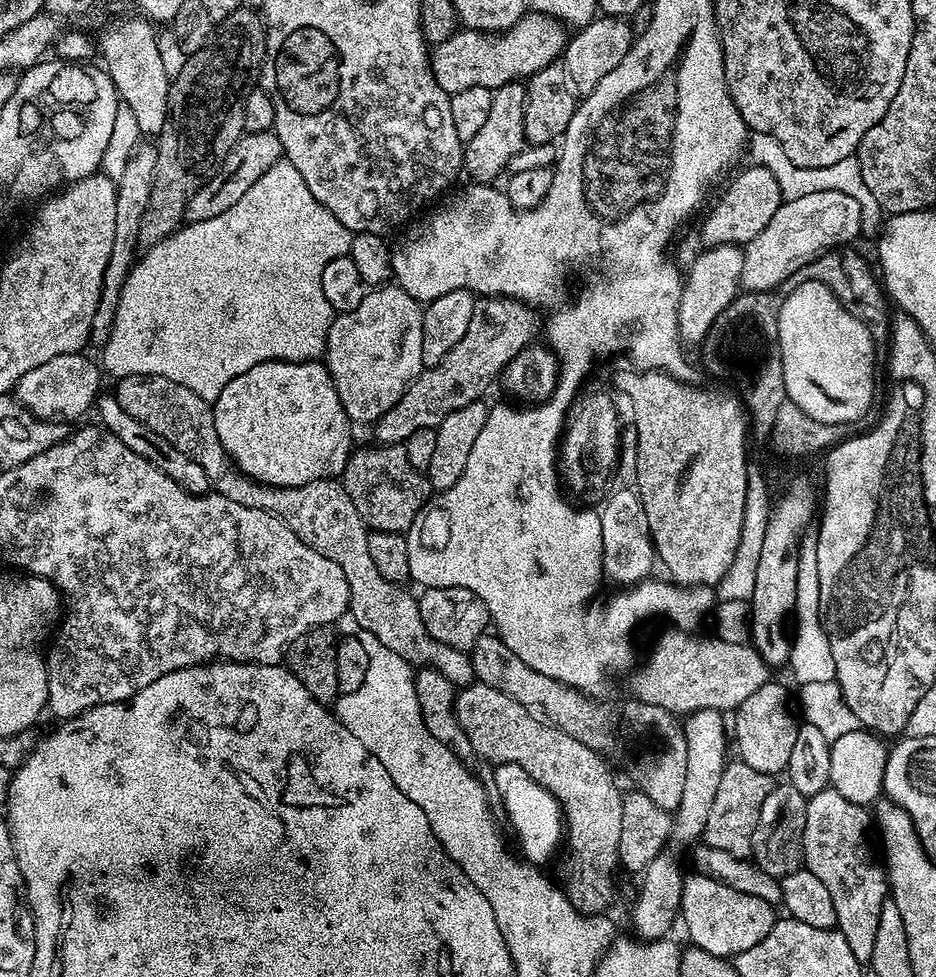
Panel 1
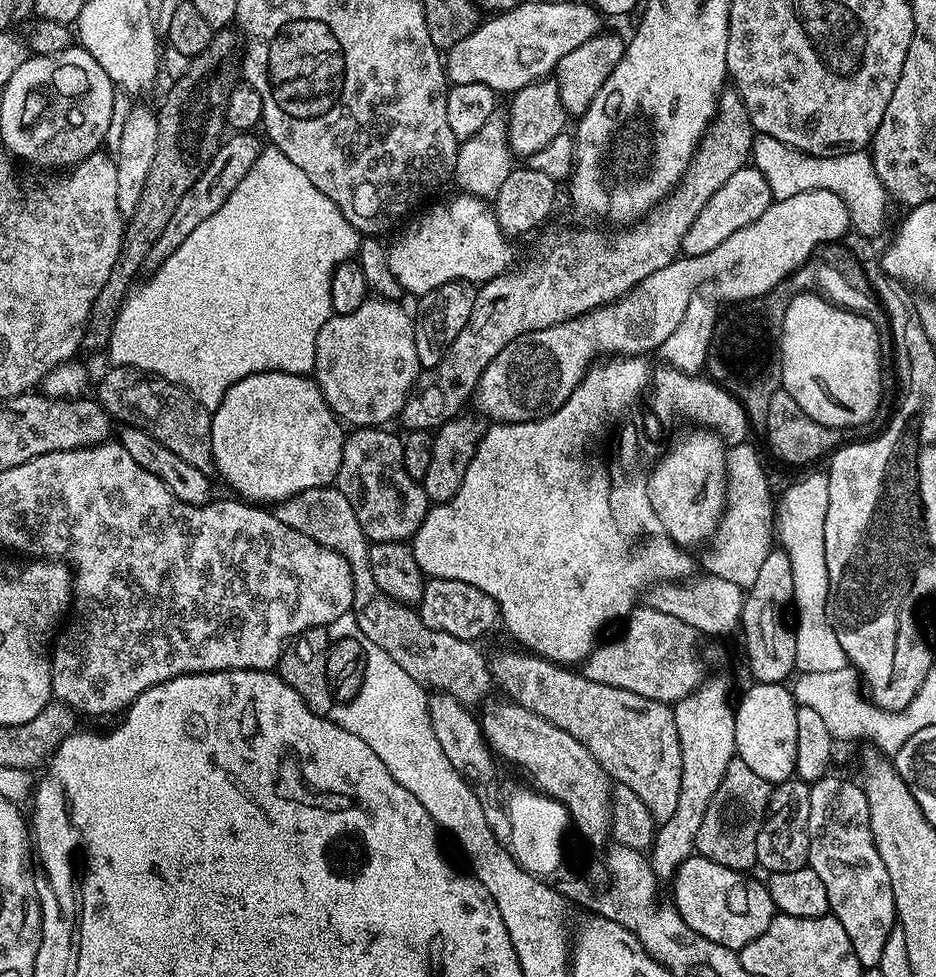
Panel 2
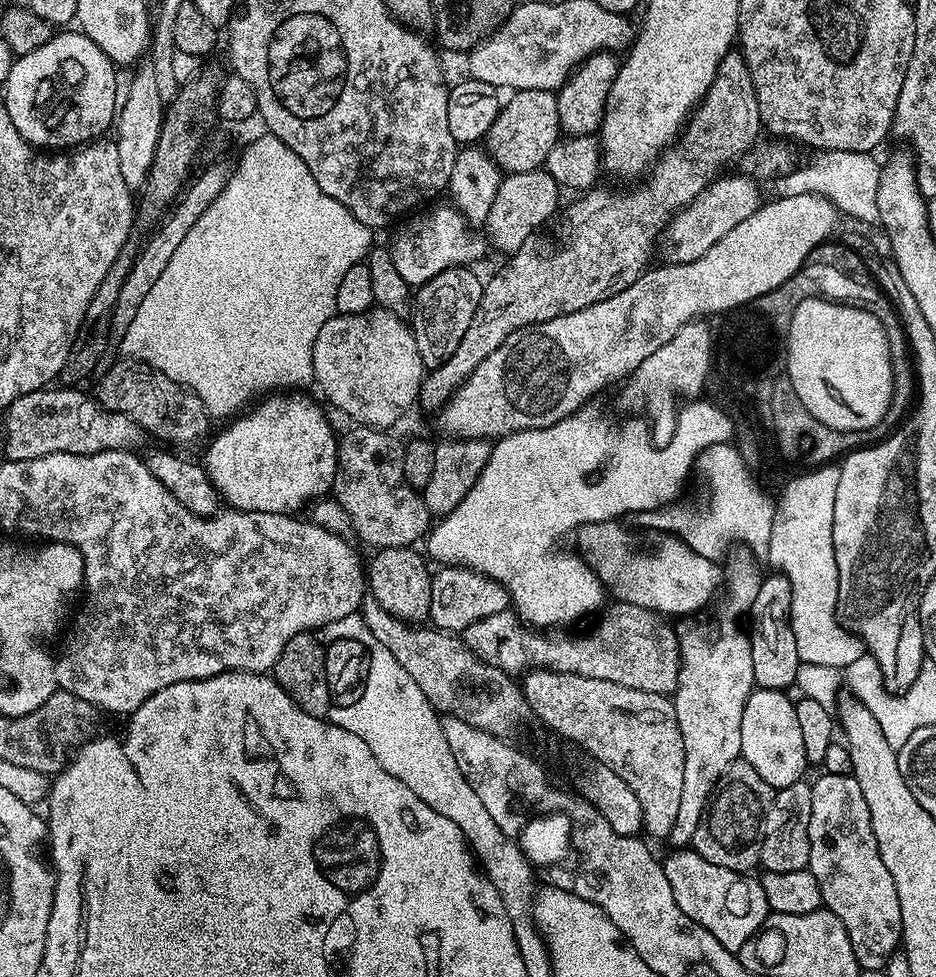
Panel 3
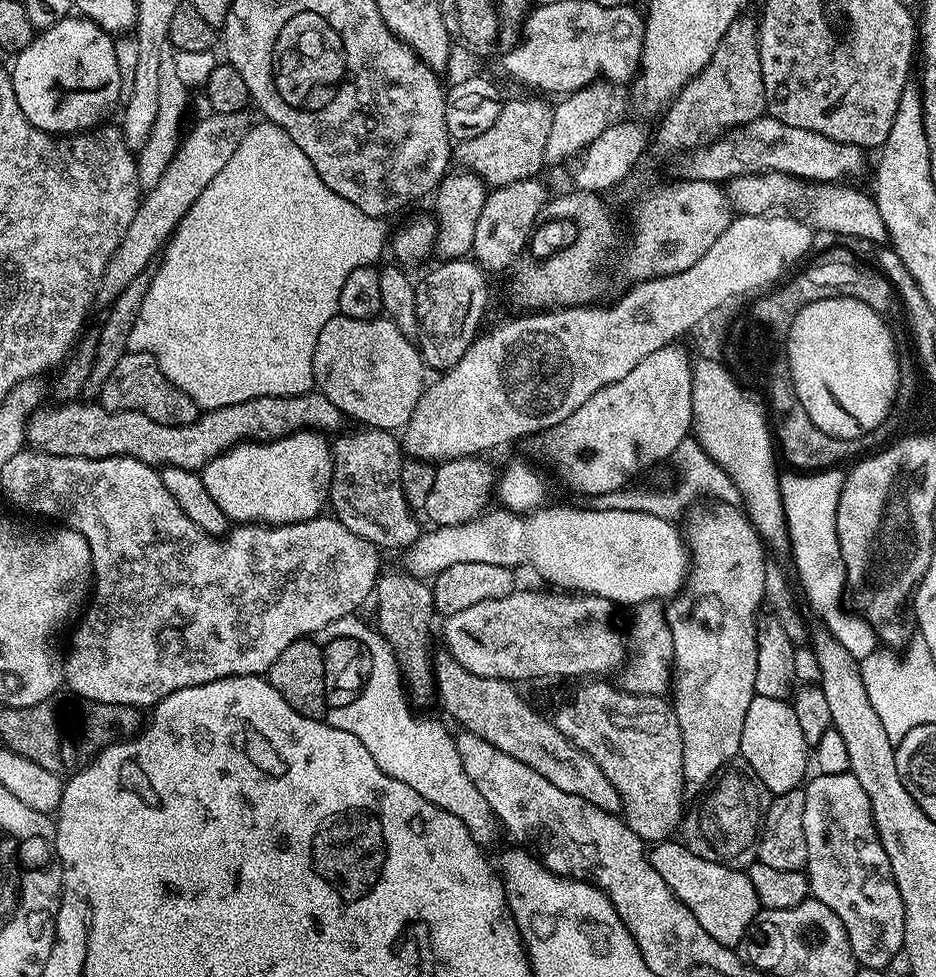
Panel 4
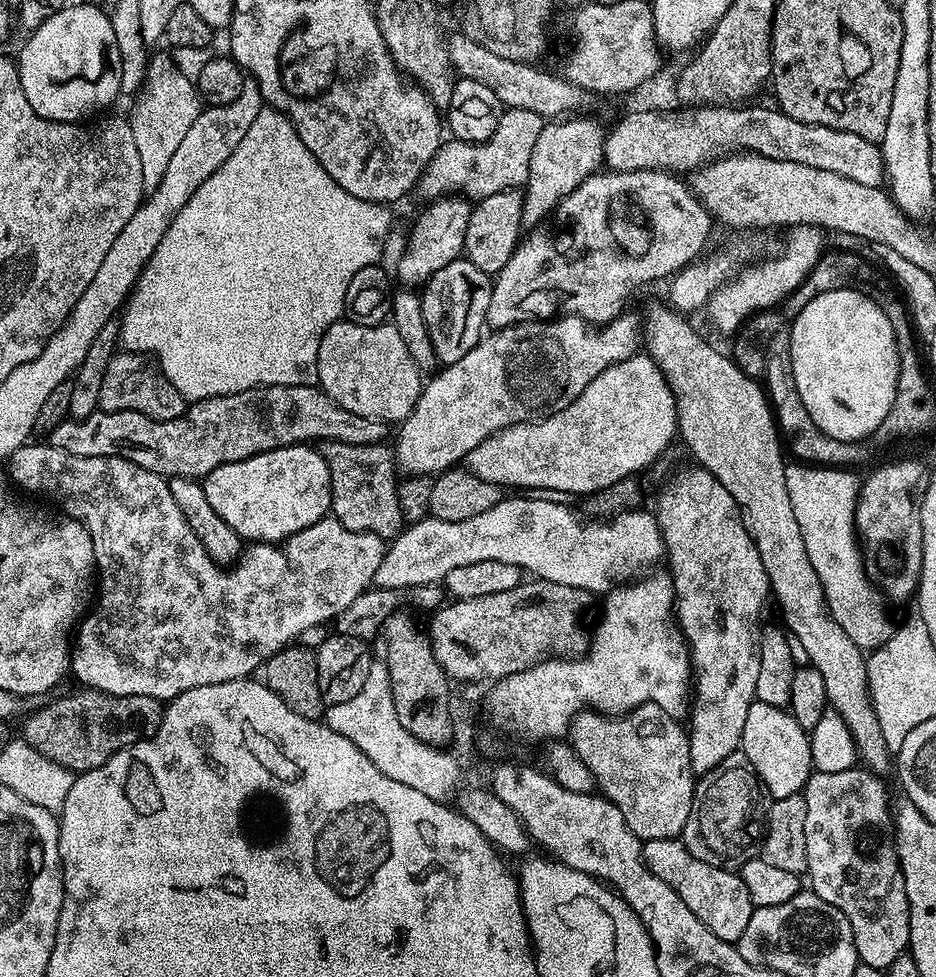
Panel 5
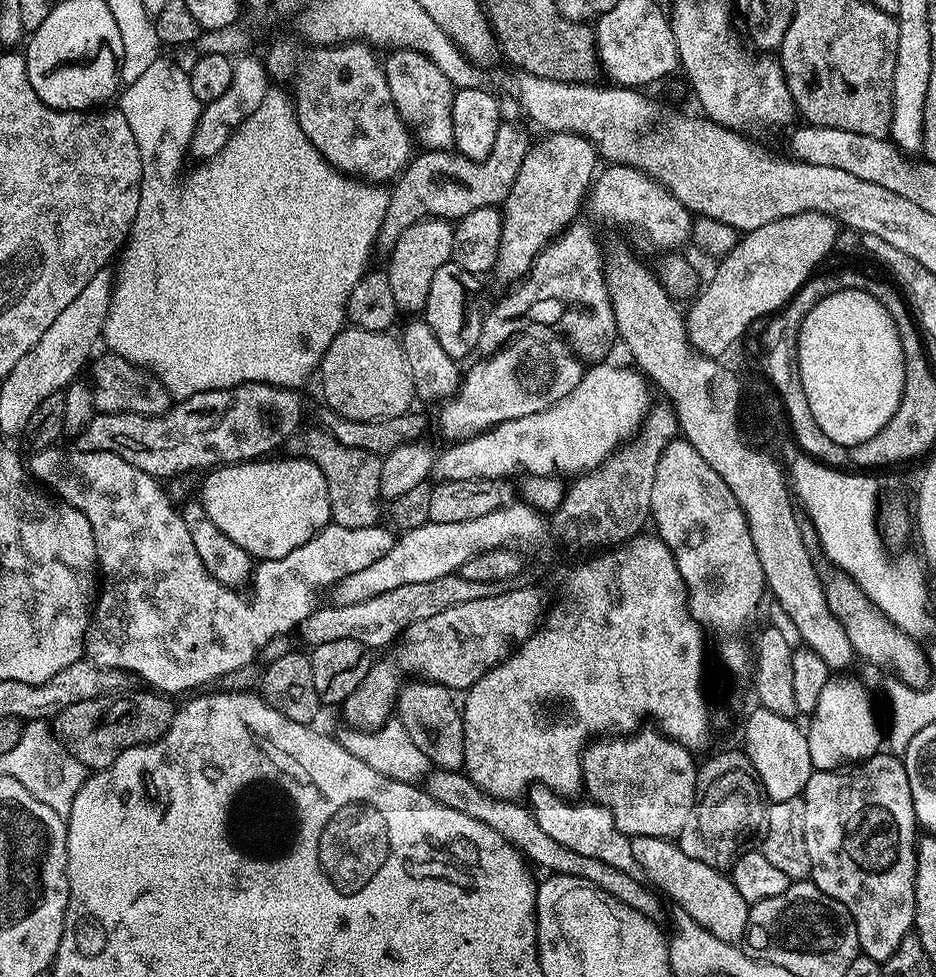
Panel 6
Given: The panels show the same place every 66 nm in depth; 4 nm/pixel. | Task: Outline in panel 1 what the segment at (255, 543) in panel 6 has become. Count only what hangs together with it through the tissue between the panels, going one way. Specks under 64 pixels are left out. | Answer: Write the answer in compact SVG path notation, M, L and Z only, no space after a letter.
M271 360L262 362L246 374L238 374L218 394L212 404L214 430L218 430L218 442L244 475L260 484L275 488L302 486L315 480L330 480L344 475L344 467L354 451L353 425L334 390L334 382L328 373L327 363L320 360Z

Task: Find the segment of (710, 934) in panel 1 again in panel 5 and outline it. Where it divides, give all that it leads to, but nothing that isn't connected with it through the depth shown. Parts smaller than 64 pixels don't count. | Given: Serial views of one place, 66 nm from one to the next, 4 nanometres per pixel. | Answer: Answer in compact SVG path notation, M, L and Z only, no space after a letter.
M658 838L657 840L643 841L642 855L644 857L644 865L654 874L658 874L658 878L662 878L662 882L666 882L671 886L678 894L678 898L682 898L682 902L686 902L686 906L690 906L690 910L693 914L695 914L715 936L729 942L735 942L742 938L742 930L746 930L746 925L749 924L750 918L752 917L753 905L746 902L744 883L739 874L727 868L710 866L706 862L694 858L694 854L690 854L690 850L686 850L683 839L680 838L674 840Z

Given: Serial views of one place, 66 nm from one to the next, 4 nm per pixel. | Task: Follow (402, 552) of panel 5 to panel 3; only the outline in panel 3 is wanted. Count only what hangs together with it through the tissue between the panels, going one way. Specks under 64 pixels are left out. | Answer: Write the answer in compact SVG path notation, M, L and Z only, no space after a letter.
M597 522L595 524L585 524L583 527L579 529L578 537L580 536L580 548L579 551L582 553L585 561L591 564L592 569L596 571L597 576L600 577L601 581L605 585L611 586L611 584L621 584L624 587L624 596L622 596L623 603L626 604L633 604L634 606L642 606L646 610L650 610L651 612L658 612L663 614L665 617L673 618L672 616L684 616L680 618L688 618L691 617L693 614L700 614L704 607L707 606L708 603L711 602L712 599L716 596L716 591L721 591L722 588L722 572L720 572L715 563L711 560L707 560L704 557L700 557L698 554L694 553L683 543L683 541L677 538L668 538L665 544L660 544L656 548L656 552L631 552L628 549L628 536L626 533L623 532L622 529L619 528L619 523L616 522Z

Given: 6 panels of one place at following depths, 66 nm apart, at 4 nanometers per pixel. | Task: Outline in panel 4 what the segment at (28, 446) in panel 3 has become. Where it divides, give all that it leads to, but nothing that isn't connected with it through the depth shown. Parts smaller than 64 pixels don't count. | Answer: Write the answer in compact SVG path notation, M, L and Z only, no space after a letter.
M319 390L302 396L258 396L232 406L209 408L201 411L194 422L182 426L166 426L137 412L111 412L99 402L70 400L51 406L37 408L28 418L26 440L35 451L78 458L129 456L143 464L178 466L191 472L203 470L215 456L235 444L277 440L301 430L332 434L342 421L338 406Z

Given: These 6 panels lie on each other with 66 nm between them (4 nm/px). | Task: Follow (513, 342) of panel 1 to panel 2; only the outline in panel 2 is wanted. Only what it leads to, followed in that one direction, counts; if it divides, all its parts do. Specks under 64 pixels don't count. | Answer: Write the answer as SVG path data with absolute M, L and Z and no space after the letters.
M735 90L721 92L720 103L716 109L716 119L708 125L708 130L704 133L704 139L701 140L699 148L696 149L695 156L692 157L692 163L688 165L686 174L680 179L680 185L657 208L653 208L643 220L638 220L635 224L625 227L623 230L613 231L616 233L612 237L608 237L604 232L595 232L592 228L580 228L577 232L560 232L557 236L552 236L549 240L542 241L536 248L536 257L533 260L526 261L521 268L519 266L513 267L511 270L503 272L501 276L495 276L494 279L486 280L483 284L479 285L472 302L470 322L466 322L462 334L458 334L458 338L454 338L454 342L449 346L447 354L442 358L442 362L438 362L438 366L421 371L420 375L416 378L416 385L408 393L408 401L404 404L404 409L399 414L399 419L401 421L404 420L405 429L435 430L442 427L447 420L455 420L457 416L461 415L465 411L464 403L467 400L469 403L475 397L478 382L482 378L482 374L486 368L490 366L490 362L494 362L494 358L498 358L498 354L502 354L502 350L506 350L506 346L510 346L510 342L514 342L514 338L518 338L522 334L530 334L534 330L553 328L567 320L579 320L587 312L593 312L596 308L604 308L607 304L615 304L616 301L622 299L634 286L638 286L638 282L650 278L650 274L654 274L654 270L662 270L662 266L670 266L673 264L681 255L684 239L686 238L686 230L690 230L690 226L694 226L698 214L702 214L702 206L706 206L706 202L710 202L710 198L714 198L714 194L718 194L718 186L722 186L722 182L727 182L730 174L734 174L739 168L743 168L749 163L748 155L751 157L754 152L754 138L752 140L752 136L754 137L754 129L748 117L744 99Z

